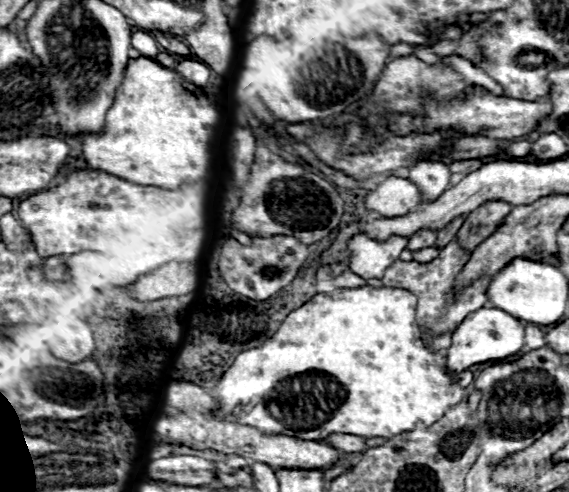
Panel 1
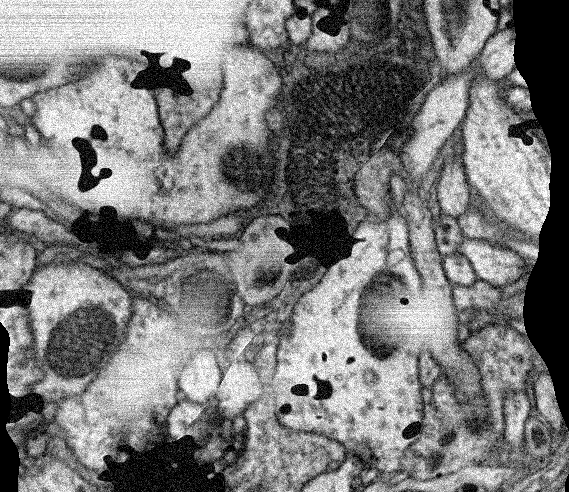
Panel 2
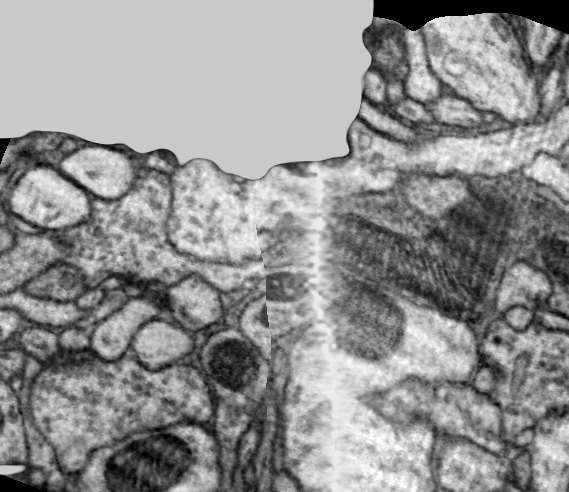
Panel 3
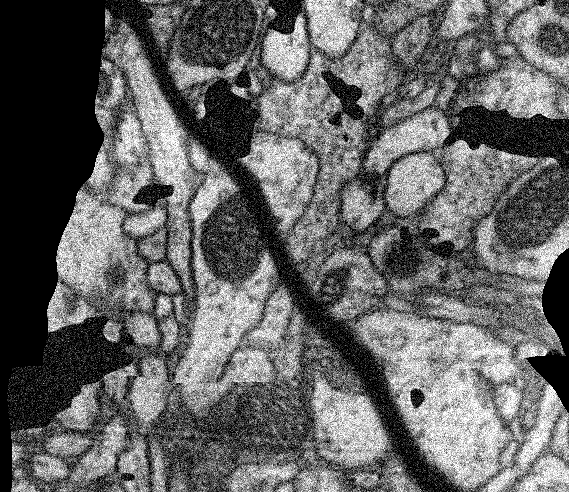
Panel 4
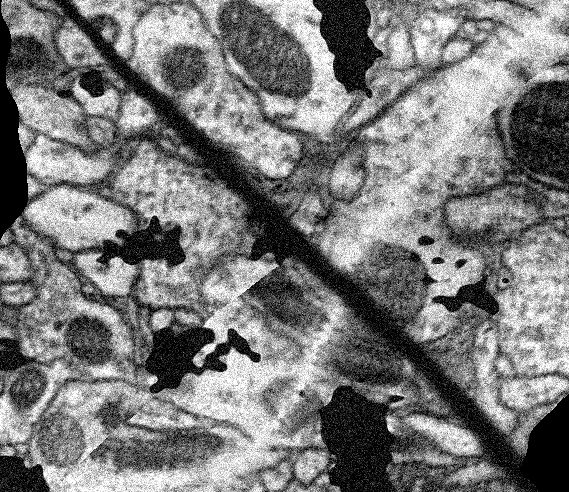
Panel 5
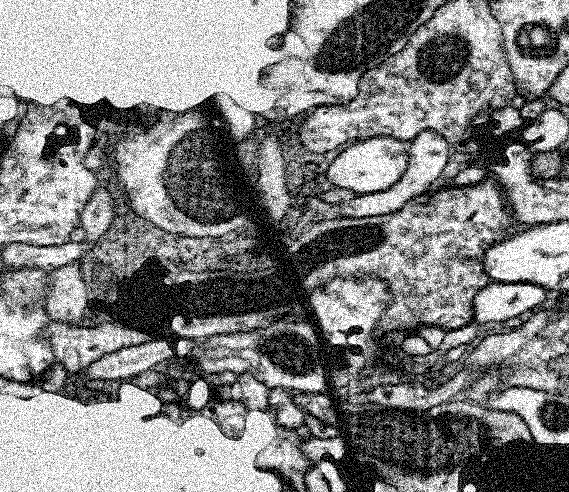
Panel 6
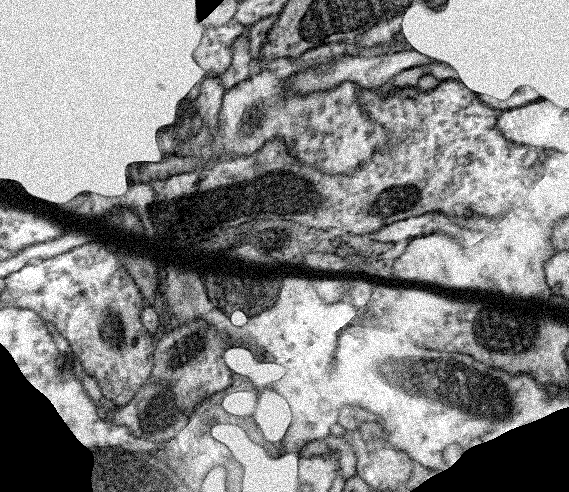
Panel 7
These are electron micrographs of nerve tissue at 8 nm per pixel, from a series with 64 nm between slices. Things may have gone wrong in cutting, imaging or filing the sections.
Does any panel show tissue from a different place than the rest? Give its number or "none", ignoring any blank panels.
none

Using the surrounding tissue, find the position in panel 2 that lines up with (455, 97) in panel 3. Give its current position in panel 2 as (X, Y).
(470, 185)

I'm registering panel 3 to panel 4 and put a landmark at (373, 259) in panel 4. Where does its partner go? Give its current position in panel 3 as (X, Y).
(242, 341)

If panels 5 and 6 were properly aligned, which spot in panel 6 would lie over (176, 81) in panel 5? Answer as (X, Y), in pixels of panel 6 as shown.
(443, 73)

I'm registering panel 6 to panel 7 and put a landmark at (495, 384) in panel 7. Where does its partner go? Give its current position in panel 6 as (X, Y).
(419, 10)

